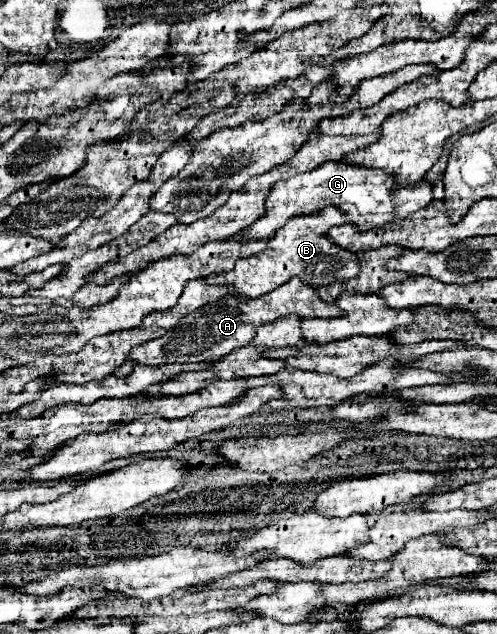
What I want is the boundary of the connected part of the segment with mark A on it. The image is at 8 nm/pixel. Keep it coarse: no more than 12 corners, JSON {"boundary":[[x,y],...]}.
{"boundary":[[289,279],[263,297],[229,295],[133,349],[145,365],[215,361],[287,315],[337,317]]}

